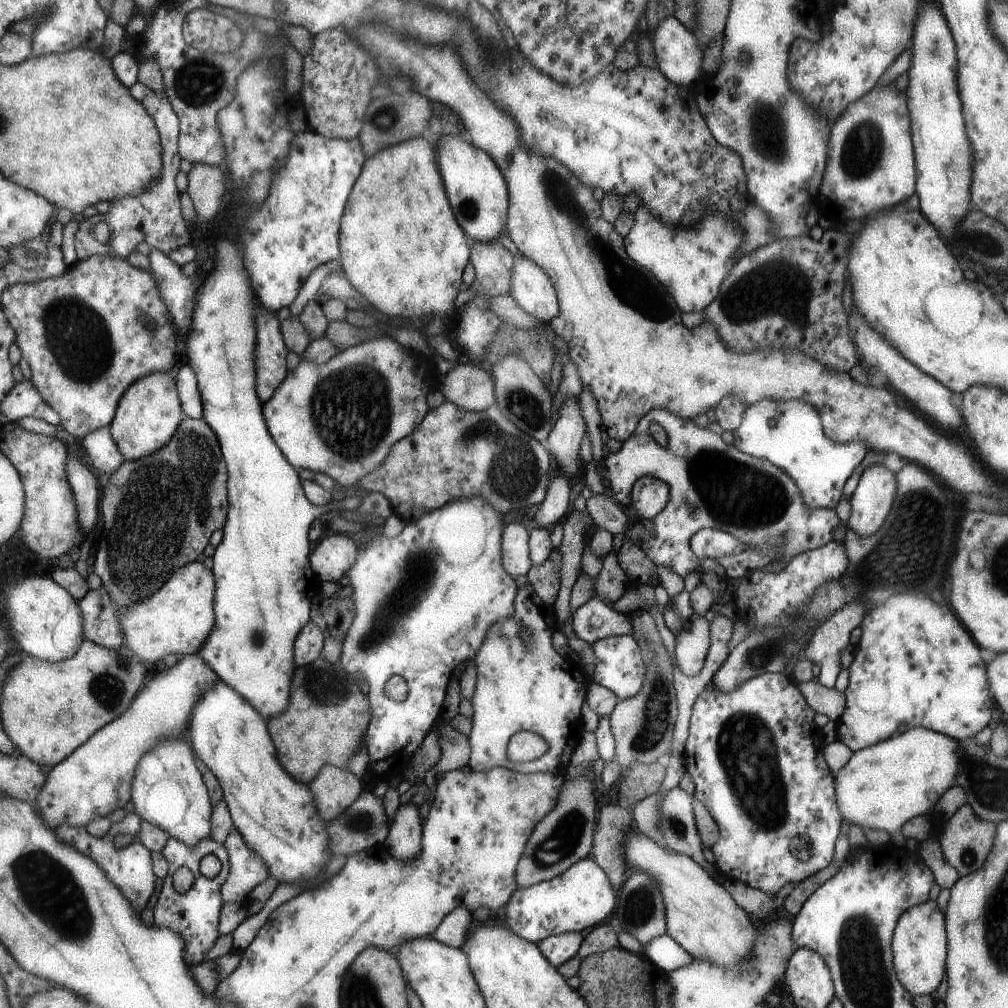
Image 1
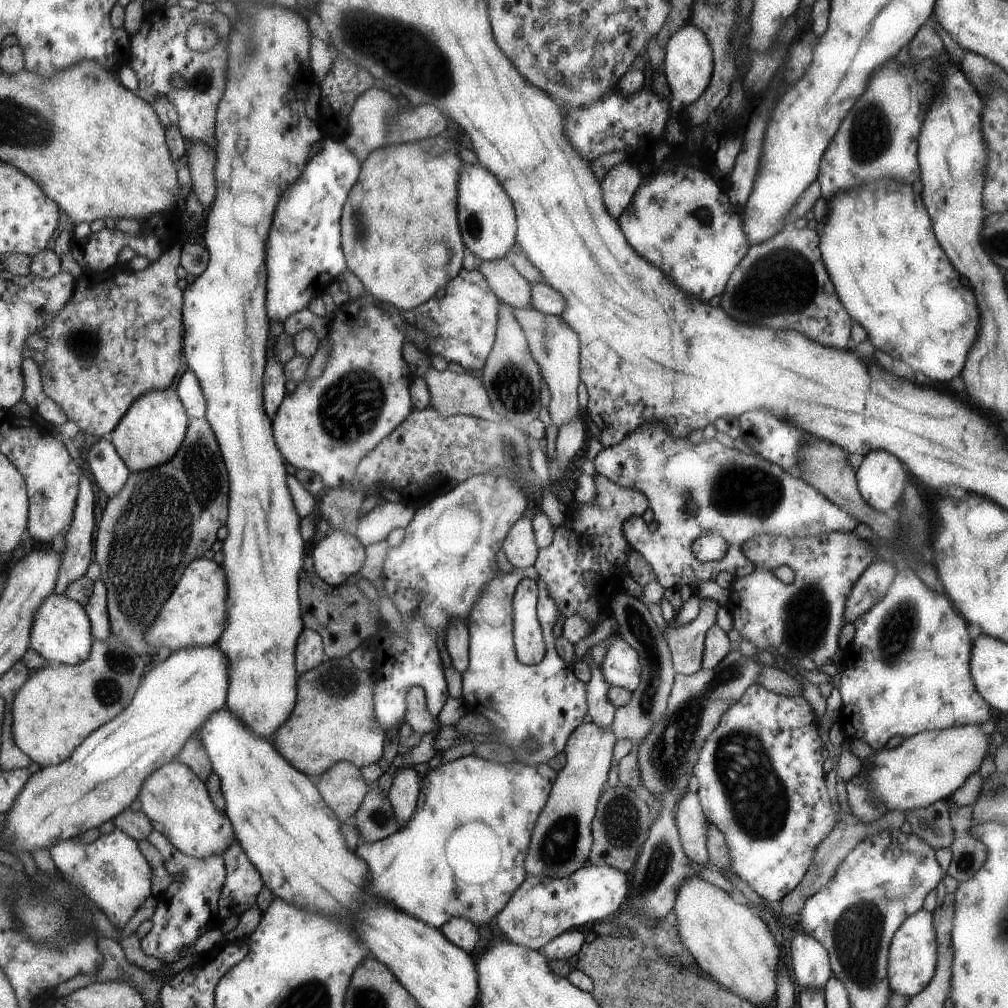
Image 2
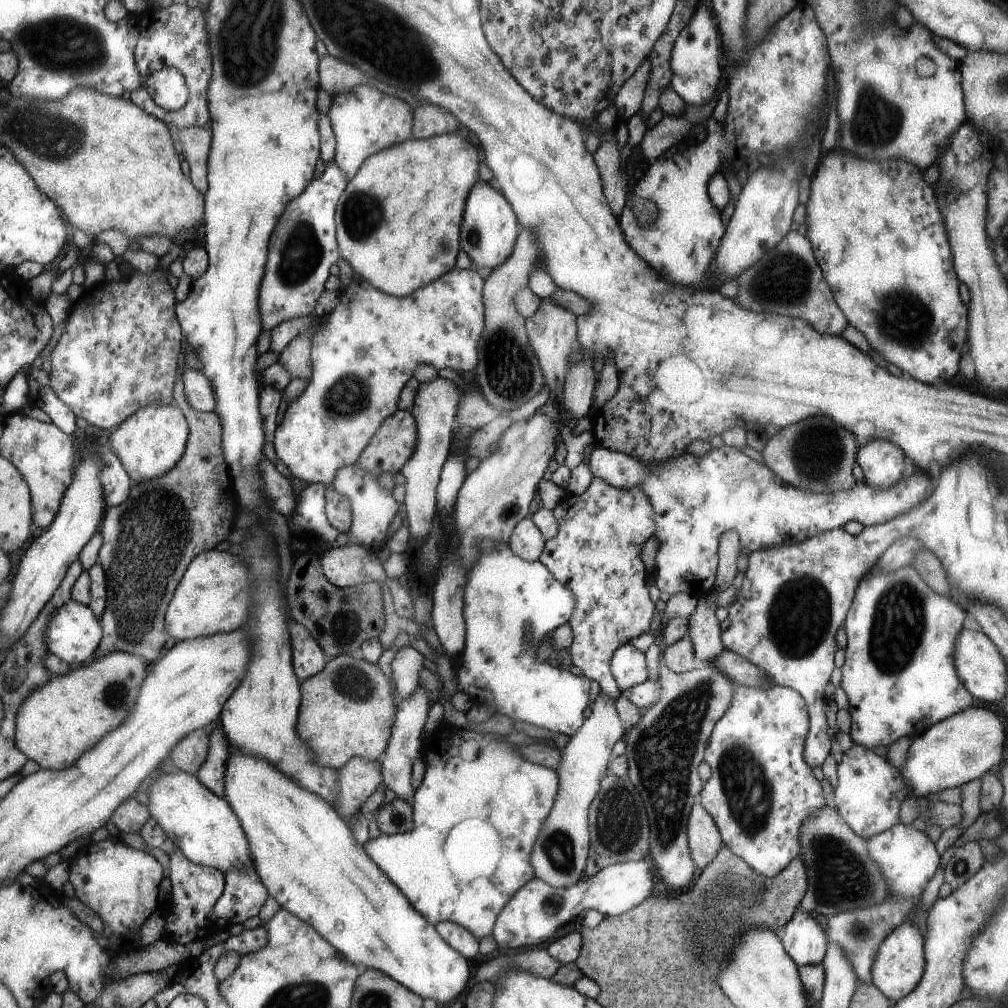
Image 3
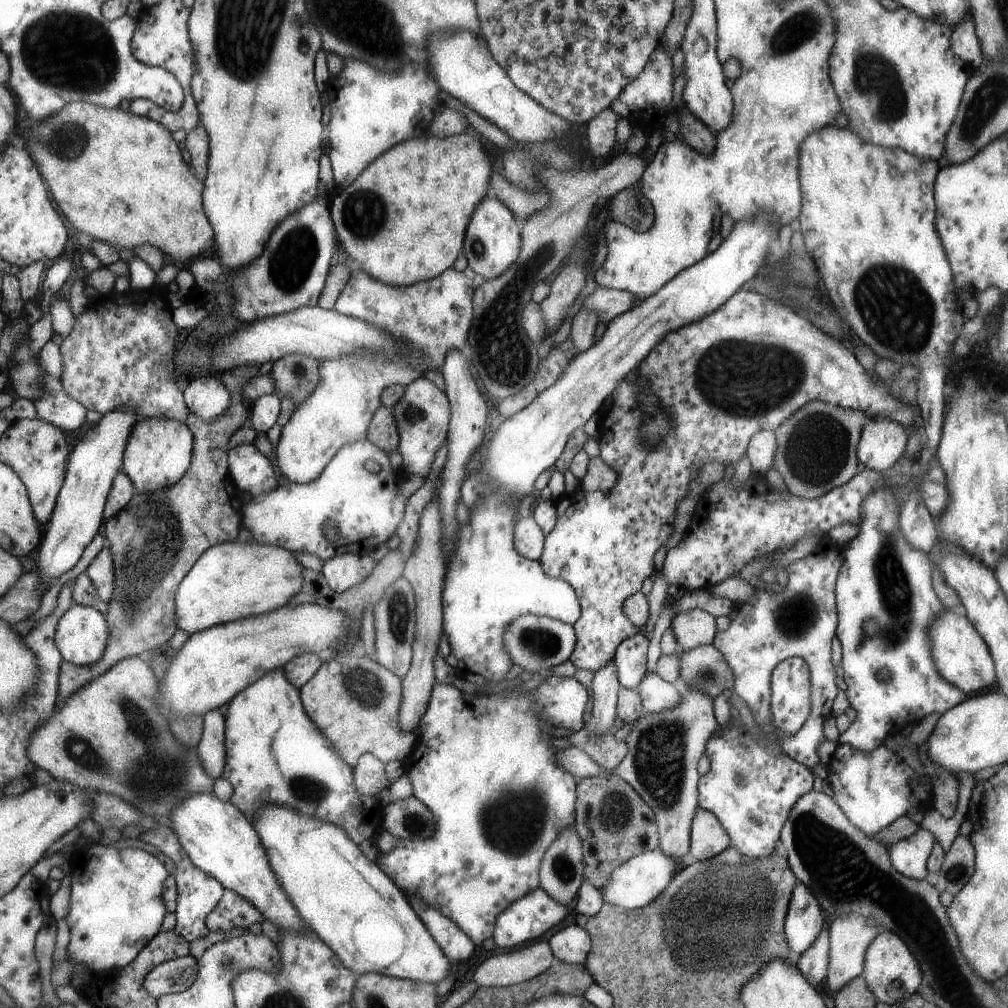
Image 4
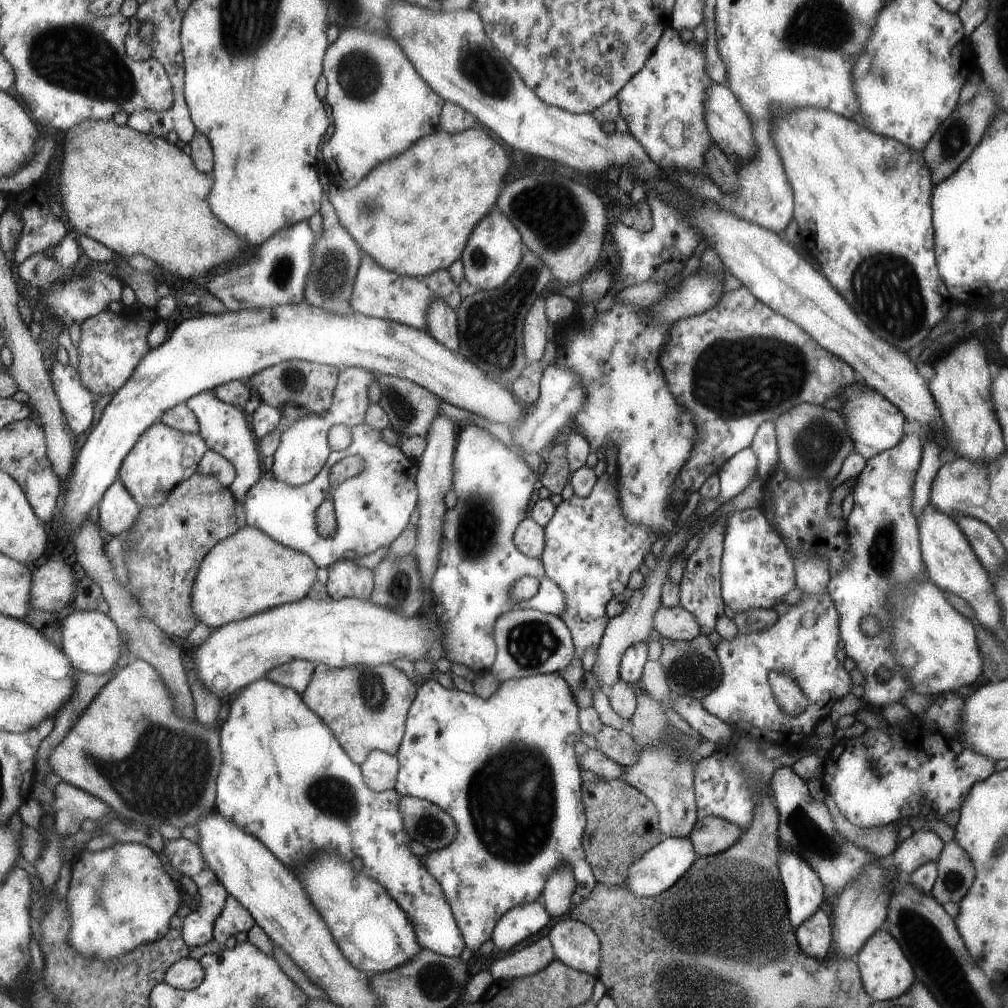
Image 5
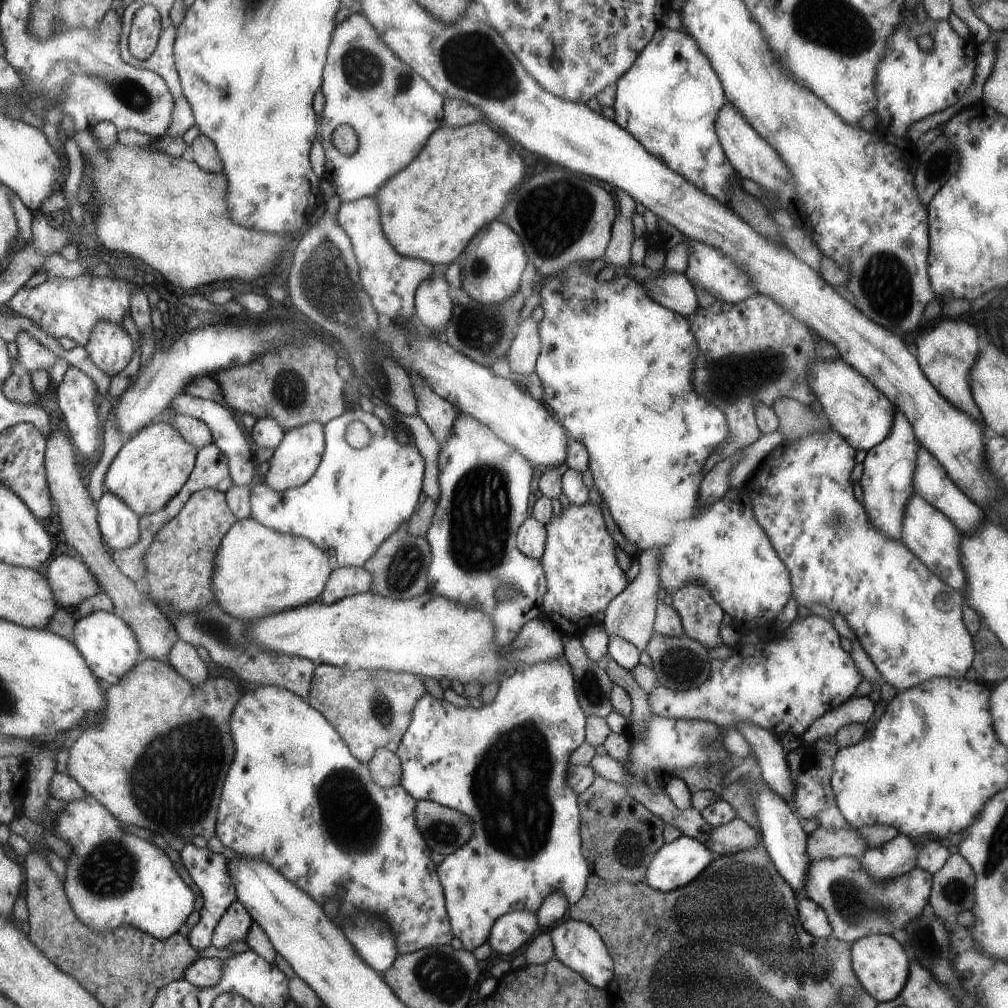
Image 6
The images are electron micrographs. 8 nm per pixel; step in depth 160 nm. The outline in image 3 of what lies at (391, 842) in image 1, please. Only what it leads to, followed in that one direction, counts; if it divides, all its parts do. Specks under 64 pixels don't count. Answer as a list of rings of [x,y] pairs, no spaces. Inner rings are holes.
[[[423,684],[407,700],[400,699],[398,703],[394,733],[390,739],[390,746],[387,748],[385,759],[382,762],[382,770],[388,790],[393,791],[399,799],[405,800],[405,802],[413,802],[418,789],[413,788],[411,772],[413,772],[413,762],[422,759],[424,754],[421,736],[423,736],[423,728],[427,724],[427,716],[429,716],[429,710],[431,710],[433,703],[431,688],[423,688]]]

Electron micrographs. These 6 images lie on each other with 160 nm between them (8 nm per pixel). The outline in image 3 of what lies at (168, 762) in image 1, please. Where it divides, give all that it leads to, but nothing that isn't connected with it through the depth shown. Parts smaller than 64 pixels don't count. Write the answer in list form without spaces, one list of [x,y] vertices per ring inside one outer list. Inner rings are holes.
[[[169,767],[153,777],[148,790],[151,816],[191,862],[217,868],[225,875],[231,870],[257,871],[239,816],[226,799],[211,792],[197,776]]]

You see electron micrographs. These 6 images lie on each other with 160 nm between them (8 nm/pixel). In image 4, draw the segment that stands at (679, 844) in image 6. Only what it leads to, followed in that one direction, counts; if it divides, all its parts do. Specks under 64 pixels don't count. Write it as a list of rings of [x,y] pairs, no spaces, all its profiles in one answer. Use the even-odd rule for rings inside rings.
[[[652,849],[628,859],[611,872],[610,880],[601,888],[602,901],[623,909],[637,909],[657,899],[681,870],[680,860],[674,859],[661,849]]]

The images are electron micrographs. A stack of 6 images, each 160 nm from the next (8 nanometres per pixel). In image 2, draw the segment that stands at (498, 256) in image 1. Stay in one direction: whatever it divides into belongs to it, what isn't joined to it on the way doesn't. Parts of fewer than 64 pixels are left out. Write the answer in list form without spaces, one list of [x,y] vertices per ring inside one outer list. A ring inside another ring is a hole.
[[[505,259],[479,261],[479,270],[487,277],[491,288],[498,294],[503,303],[509,303],[515,309],[532,308],[532,284]]]

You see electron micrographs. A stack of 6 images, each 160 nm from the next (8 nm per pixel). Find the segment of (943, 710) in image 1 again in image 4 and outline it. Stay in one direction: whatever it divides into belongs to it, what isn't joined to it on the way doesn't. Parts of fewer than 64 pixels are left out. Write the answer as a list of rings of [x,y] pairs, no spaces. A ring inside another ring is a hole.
[[[901,456],[887,471],[882,474],[883,487],[878,491],[874,491],[862,501],[862,509],[860,510],[860,522],[857,526],[857,534],[855,538],[847,542],[847,547],[844,552],[845,556],[842,561],[841,571],[838,573],[837,583],[834,587],[834,594],[836,597],[837,612],[838,612],[838,638],[841,643],[841,667],[843,668],[843,681],[847,688],[845,688],[845,695],[847,701],[849,701],[850,707],[855,711],[856,718],[851,722],[851,725],[843,734],[837,738],[837,743],[846,743],[853,745],[860,752],[869,753],[875,748],[878,748],[883,744],[886,736],[892,736],[899,734],[899,731],[907,725],[917,725],[926,715],[930,713],[945,713],[948,709],[955,707],[958,703],[962,703],[965,699],[963,695],[954,685],[945,681],[942,676],[939,676],[938,670],[934,668],[934,661],[931,661],[930,656],[930,640],[927,637],[926,630],[930,627],[931,620],[934,620],[945,609],[942,606],[942,602],[938,600],[937,594],[934,593],[932,584],[932,566],[929,553],[922,552],[921,549],[915,549],[912,547],[904,537],[899,524],[900,504],[896,495],[902,492],[902,487],[908,482],[908,475],[913,469],[912,460],[907,456]],[[873,618],[879,626],[879,632],[876,636],[865,636],[861,631],[861,624],[863,620]],[[879,668],[887,668],[889,670],[889,682],[881,682],[877,680],[875,672]]]

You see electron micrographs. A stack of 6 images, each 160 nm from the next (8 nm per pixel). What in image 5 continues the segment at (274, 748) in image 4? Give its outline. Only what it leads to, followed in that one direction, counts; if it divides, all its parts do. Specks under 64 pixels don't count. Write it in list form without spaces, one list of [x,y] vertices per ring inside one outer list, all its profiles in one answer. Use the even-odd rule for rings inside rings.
[[[263,678],[255,680],[237,695],[231,705],[235,710],[230,709],[231,716],[221,730],[223,770],[218,779],[216,809],[257,836],[295,874],[315,860],[315,856],[319,858],[321,854],[331,852],[349,860],[347,850],[351,850],[353,857],[363,858],[365,872],[385,884],[391,896],[403,906],[407,916],[416,924],[419,942],[425,949],[447,958],[459,958],[467,948],[465,938],[441,884],[428,872],[427,866],[423,866],[421,857],[415,856],[409,848],[411,838],[405,832],[401,812],[402,794],[396,789],[381,793],[371,790],[365,784],[361,765],[352,760],[329,725],[293,688]]]

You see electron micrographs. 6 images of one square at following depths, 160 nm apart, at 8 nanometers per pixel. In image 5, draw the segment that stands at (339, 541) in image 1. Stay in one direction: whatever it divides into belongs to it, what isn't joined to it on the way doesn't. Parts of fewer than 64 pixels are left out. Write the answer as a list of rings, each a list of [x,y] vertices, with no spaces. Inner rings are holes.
[[[339,560],[328,569],[326,586],[332,600],[372,600],[376,584],[375,569],[371,570],[356,563],[351,560]]]

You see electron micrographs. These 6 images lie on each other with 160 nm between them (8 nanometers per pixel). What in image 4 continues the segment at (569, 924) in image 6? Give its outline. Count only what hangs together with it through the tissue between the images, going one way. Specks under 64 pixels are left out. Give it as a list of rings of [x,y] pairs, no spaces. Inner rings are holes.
[[[578,925],[565,926],[549,938],[548,946],[555,960],[583,965],[592,946],[590,934]]]

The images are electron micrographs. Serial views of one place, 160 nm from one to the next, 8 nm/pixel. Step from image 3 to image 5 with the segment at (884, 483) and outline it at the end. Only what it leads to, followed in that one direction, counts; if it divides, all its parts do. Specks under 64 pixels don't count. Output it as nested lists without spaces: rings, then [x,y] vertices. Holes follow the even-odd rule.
[[[853,382],[853,384],[847,384],[837,394],[837,397],[843,402],[838,410],[841,412],[845,424],[847,424],[845,430],[847,430],[851,444],[853,444],[853,453],[860,455],[865,462],[871,456],[875,457],[879,452],[889,450],[901,442],[905,418],[881,393],[877,393],[868,387],[865,388],[865,386],[861,388]]]

